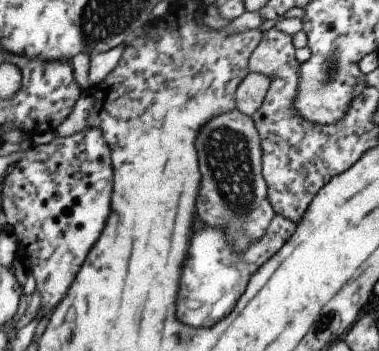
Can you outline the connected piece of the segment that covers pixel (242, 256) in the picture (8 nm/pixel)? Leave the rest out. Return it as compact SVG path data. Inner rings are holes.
M275 214L270 226L266 228L264 236L252 242L244 252L236 252L224 238L226 232L222 228L206 226L190 238L188 260L182 270L182 286L178 294L178 316L184 324L192 328L200 326L214 326L224 316L228 316L238 298L244 294L250 276L268 260L272 258L282 244L294 234L296 224L280 214Z

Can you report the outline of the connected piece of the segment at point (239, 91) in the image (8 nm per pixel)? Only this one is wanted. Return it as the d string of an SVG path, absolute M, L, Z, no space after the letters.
M249 72L236 89L236 108L242 114L252 117L252 114L262 106L270 83L270 78L266 74Z

